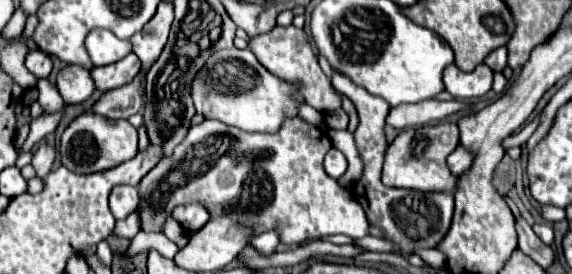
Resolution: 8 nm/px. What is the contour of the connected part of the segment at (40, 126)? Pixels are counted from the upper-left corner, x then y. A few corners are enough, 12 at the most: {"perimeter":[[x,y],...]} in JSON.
{"perimeter":[[65,106],[42,115],[30,125],[28,137],[18,153],[30,151],[56,130]]}

